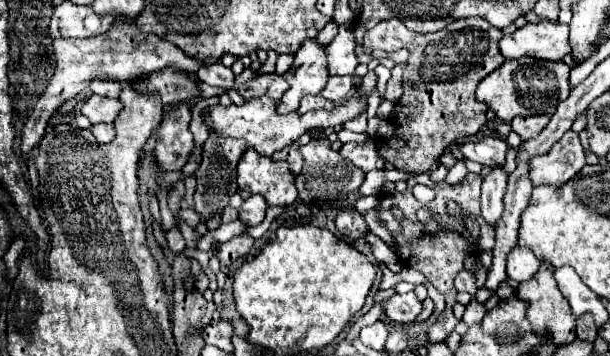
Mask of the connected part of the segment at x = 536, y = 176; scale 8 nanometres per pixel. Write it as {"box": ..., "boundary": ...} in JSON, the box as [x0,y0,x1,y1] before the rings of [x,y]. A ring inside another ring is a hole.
{"box":[528,131,586,187],"boundary":[[[574,131],[564,133],[564,137],[550,149],[550,153],[536,155],[528,163],[532,185],[548,185],[562,187],[568,179],[572,179],[586,163],[586,155],[582,151],[580,139]]]}

